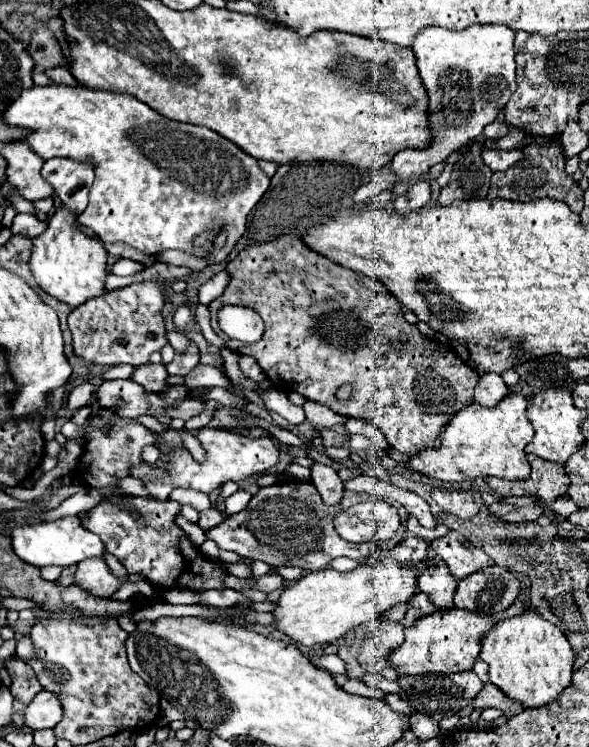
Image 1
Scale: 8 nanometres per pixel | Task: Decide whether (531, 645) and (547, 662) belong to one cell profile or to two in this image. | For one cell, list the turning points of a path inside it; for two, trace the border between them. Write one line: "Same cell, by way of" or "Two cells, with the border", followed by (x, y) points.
Same cell, by way of (549, 660)

